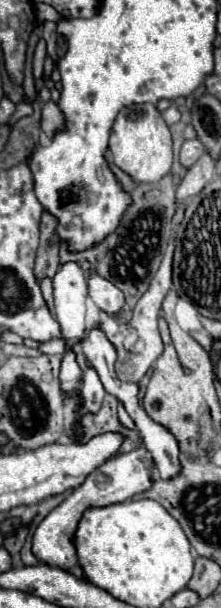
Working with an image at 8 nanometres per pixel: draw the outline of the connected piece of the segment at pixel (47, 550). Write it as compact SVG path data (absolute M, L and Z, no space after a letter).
M139 444L135 450L131 450L127 454L119 454L115 458L111 458L107 464L103 464L95 472L91 472L91 476L87 476L87 480L79 488L75 488L55 510L51 510L45 516L45 520L37 526L37 530L33 534L33 554L37 558L43 558L41 562L61 568L61 570L69 570L69 568L77 566L73 534L75 534L75 528L77 528L83 512L89 506L109 506L109 504L125 502L137 494L147 492L151 488L151 480L153 480L151 476L153 476L153 464L147 462L143 444Z

